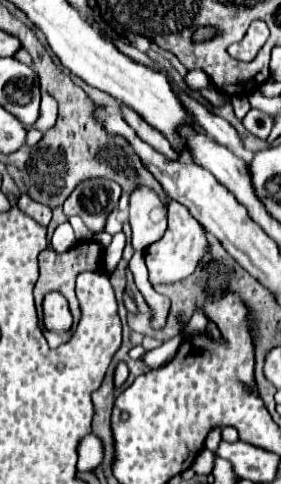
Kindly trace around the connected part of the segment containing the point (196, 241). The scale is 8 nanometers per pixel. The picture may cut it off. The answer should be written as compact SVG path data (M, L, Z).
M170 202L168 204L168 230L144 254L148 272L150 272L150 282L152 284L178 282L178 280L192 276L196 268L200 266L204 254L208 254L208 250L210 250L210 244L206 240L206 230L202 228L202 224L198 224L182 204Z

